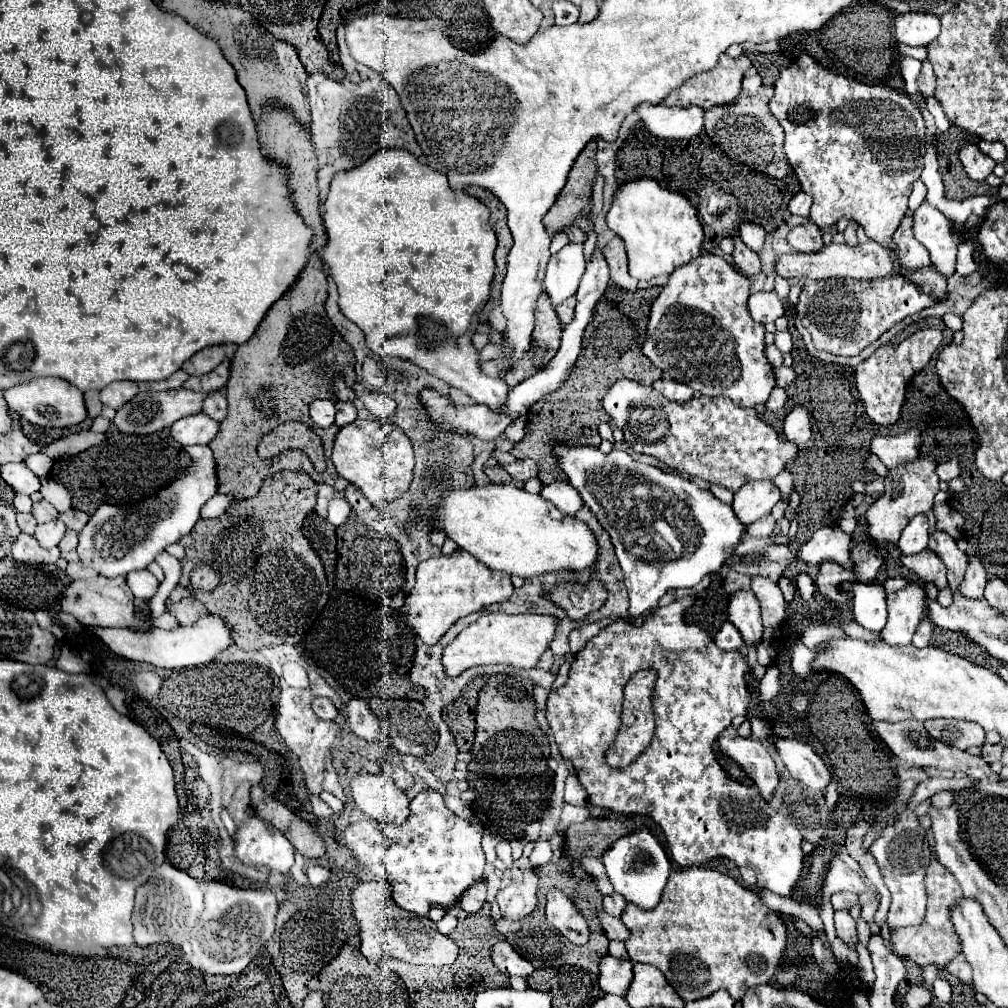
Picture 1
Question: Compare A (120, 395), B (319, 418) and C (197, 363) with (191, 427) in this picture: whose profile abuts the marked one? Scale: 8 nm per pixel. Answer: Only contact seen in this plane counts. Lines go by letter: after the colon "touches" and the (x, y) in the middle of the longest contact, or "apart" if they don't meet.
A: apart
B: apart
C: apart

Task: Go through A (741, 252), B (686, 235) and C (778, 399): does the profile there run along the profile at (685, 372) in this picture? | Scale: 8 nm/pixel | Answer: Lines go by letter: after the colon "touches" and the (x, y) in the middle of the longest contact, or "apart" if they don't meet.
A: touches (736, 267)
B: touches (686, 262)
C: touches (769, 395)

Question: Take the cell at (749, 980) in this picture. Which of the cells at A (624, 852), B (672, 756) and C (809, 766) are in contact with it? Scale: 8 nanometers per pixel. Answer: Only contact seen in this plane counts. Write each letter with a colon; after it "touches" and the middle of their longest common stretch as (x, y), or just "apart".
A: touches (659, 899)
B: touches (690, 866)
C: apart

